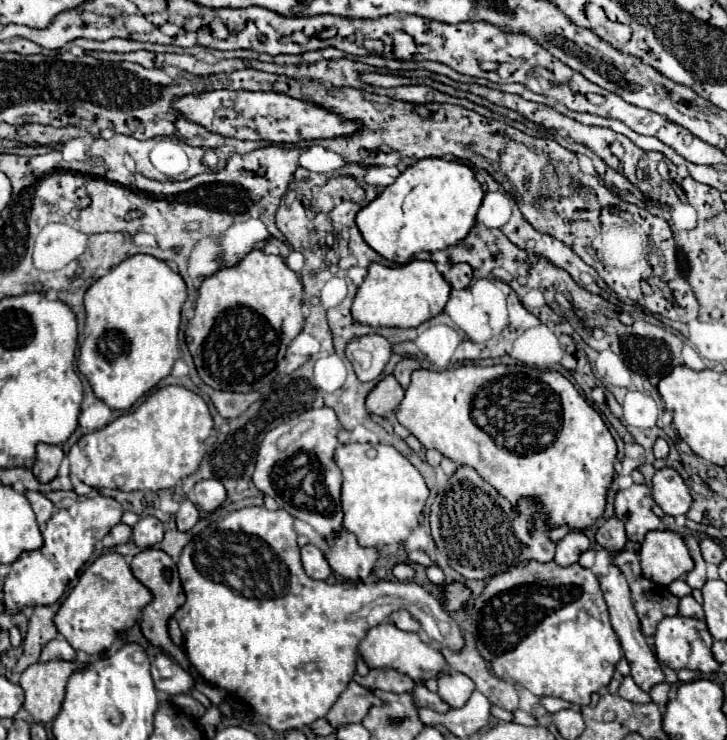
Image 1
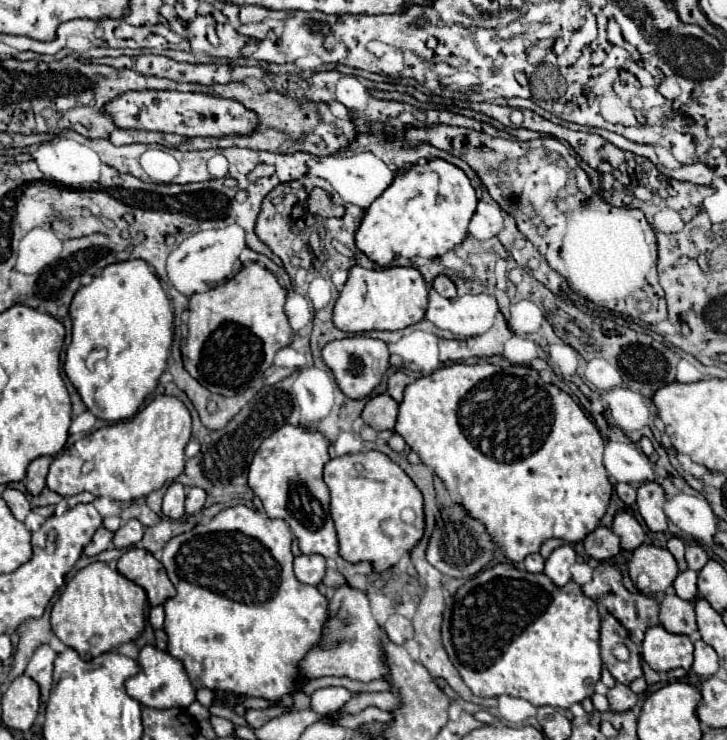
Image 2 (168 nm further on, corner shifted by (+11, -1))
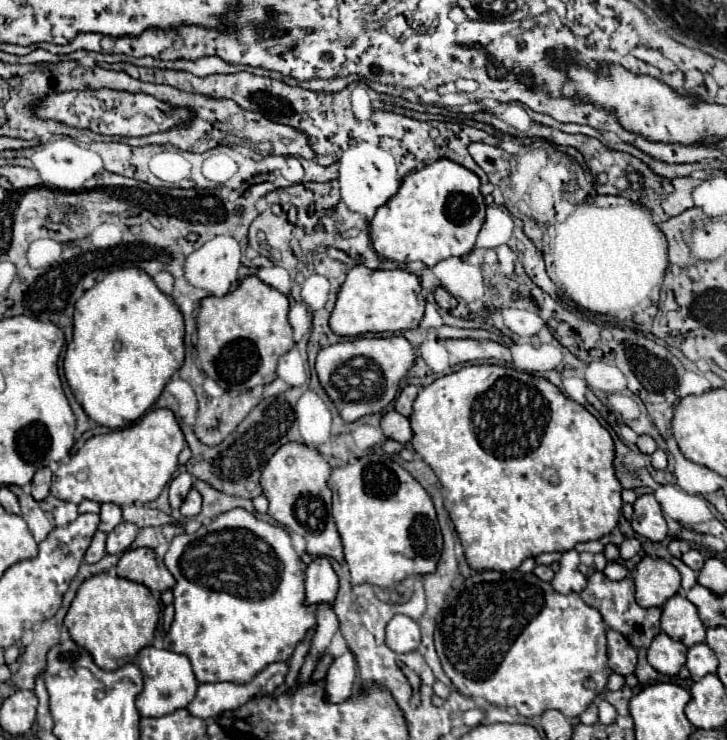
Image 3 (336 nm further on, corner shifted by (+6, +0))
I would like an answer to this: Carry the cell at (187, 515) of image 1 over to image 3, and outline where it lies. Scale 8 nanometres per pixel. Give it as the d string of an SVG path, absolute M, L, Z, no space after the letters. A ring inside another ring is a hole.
M188 472L178 474L178 476L170 482L170 506L172 506L172 510L178 510L178 508L180 508L182 500L186 498L186 494L188 494L190 488L192 488L192 484L194 484L194 478L192 478Z

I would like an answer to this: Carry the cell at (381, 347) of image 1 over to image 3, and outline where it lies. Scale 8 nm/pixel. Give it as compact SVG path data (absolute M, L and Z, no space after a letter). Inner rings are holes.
M404 336L392 338L354 338L322 348L316 356L316 374L320 388L332 400L344 422L356 422L370 414L380 414L398 394L402 378L416 362L414 346Z

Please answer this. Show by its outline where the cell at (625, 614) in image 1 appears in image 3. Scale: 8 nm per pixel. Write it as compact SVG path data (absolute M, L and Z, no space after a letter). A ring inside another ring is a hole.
M608 630L608 666L612 672L616 674L622 674L622 676L628 676L634 672L636 668L636 650L630 646L630 642L614 632L614 630Z

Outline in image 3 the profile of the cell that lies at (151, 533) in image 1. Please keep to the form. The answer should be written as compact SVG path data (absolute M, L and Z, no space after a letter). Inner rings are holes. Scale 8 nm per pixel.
M122 522L118 524L106 540L106 552L108 554L122 554L130 548L130 544L134 542L134 538L138 536L138 528L130 522Z

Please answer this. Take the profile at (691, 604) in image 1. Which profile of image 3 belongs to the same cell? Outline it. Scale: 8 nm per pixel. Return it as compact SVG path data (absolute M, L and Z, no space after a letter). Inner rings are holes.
M674 594L662 606L662 632L688 648L706 640L706 626L696 606L682 594Z

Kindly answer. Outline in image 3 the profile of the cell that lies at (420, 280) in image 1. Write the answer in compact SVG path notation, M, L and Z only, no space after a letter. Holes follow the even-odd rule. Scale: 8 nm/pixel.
M362 264L350 268L330 314L330 330L342 338L376 332L406 332L418 328L424 316L426 300L420 292L420 280L406 270L370 270Z

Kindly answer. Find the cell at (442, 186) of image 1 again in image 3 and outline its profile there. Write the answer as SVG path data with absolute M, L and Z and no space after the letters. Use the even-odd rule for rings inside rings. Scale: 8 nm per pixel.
M446 158L408 174L394 198L378 208L370 224L374 250L394 262L420 260L428 268L450 256L466 256L486 218L486 204L480 194L480 180L468 168Z

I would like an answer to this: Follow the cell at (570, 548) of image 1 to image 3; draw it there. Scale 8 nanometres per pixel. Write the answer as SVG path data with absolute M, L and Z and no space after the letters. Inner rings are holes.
M570 550L566 554L562 554L560 558L560 570L556 572L552 586L556 592L560 594L570 594L576 592L580 594L586 588L586 578L578 572L578 552Z

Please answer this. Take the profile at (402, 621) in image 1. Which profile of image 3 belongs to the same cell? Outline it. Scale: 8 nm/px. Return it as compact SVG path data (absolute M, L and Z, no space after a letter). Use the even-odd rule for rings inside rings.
M396 614L386 626L386 644L398 654L412 652L420 646L420 626L404 614Z

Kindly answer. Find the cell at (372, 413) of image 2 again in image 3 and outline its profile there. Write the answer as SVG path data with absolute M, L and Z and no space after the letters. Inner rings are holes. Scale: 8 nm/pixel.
M396 410L382 416L382 432L384 432L386 438L396 440L400 444L408 444L412 440L410 420L404 418L402 414L398 414Z

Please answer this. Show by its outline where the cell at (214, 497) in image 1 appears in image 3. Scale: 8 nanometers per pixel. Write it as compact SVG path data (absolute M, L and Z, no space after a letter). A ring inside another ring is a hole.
M192 488L180 506L180 514L190 518L190 516L196 516L200 512L200 508L202 508L202 496L198 494L196 488Z

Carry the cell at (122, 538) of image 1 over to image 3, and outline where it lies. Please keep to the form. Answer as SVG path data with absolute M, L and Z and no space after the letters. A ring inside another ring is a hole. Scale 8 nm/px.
M96 532L94 534L94 538L92 538L92 544L90 544L90 548L86 550L86 554L84 554L84 562L86 564L94 564L94 562L98 562L104 554L106 554L106 534L104 532Z

